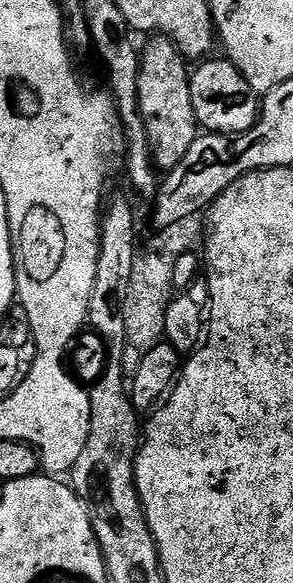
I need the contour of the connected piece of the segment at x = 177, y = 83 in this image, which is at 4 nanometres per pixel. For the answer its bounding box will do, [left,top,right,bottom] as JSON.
[138,35,200,171]

